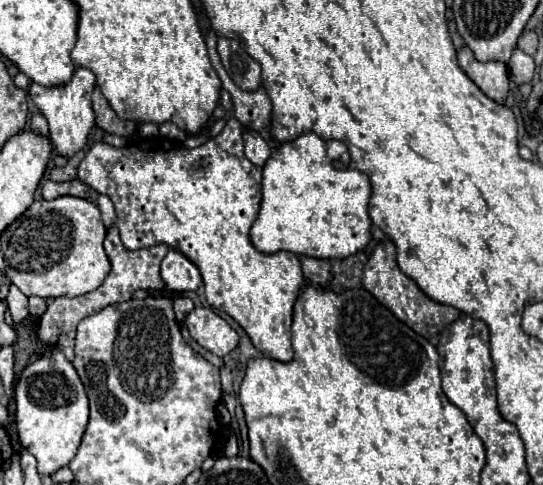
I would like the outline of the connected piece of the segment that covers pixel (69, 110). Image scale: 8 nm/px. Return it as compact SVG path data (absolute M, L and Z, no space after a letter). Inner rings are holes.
M78 68L72 76L72 82L66 86L46 88L40 84L32 84L28 90L32 102L38 106L38 110L48 120L50 140L52 140L54 150L64 158L70 158L72 154L76 154L78 150L84 148L88 134L94 126L94 110L92 110L92 102L90 102L94 84L96 84L96 76L86 68Z

